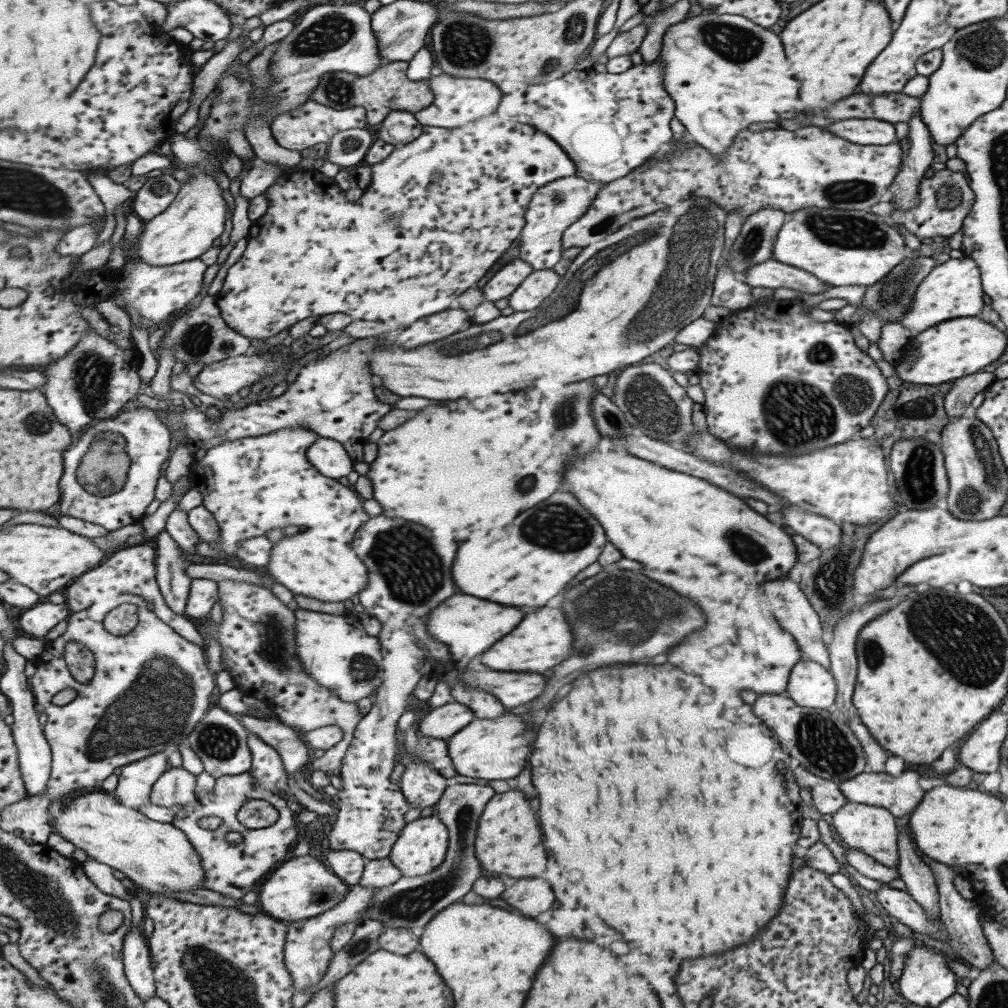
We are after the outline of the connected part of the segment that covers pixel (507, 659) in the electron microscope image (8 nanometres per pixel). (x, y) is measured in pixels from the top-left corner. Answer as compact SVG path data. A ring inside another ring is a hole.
M545 606L545 610L541 608L537 612L527 614L520 624L521 628L511 631L499 643L495 643L488 651L481 654L482 664L493 671L546 673L549 668L561 664L565 658L571 656L574 634L563 610Z

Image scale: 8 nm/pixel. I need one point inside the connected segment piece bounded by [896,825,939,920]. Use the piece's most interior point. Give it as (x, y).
(920, 886)

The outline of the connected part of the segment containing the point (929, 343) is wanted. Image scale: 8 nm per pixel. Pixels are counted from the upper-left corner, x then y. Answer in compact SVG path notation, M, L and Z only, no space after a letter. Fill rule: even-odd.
M965 316L960 319L944 320L935 326L926 328L921 332L912 335L909 342L902 350L902 366L896 369L896 378L903 382L922 385L937 385L947 381L953 381L973 374L979 370L985 370L988 364L997 360L998 356L1004 351L1006 345L1006 336L1003 331L991 325L991 323L982 321L976 316Z

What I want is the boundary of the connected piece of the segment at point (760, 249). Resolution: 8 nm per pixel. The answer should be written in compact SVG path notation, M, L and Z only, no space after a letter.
M761 207L760 211L746 216L741 225L741 230L734 240L733 247L729 249L728 259L726 260L729 268L734 272L734 277L739 282L744 282L744 272L747 267L772 258L773 241L775 240L778 228L787 218L788 214L771 207Z

